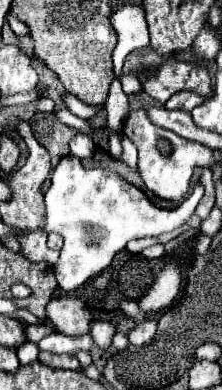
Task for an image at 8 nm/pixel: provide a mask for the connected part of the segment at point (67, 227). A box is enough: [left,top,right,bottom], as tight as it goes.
[46,156,202,290]

